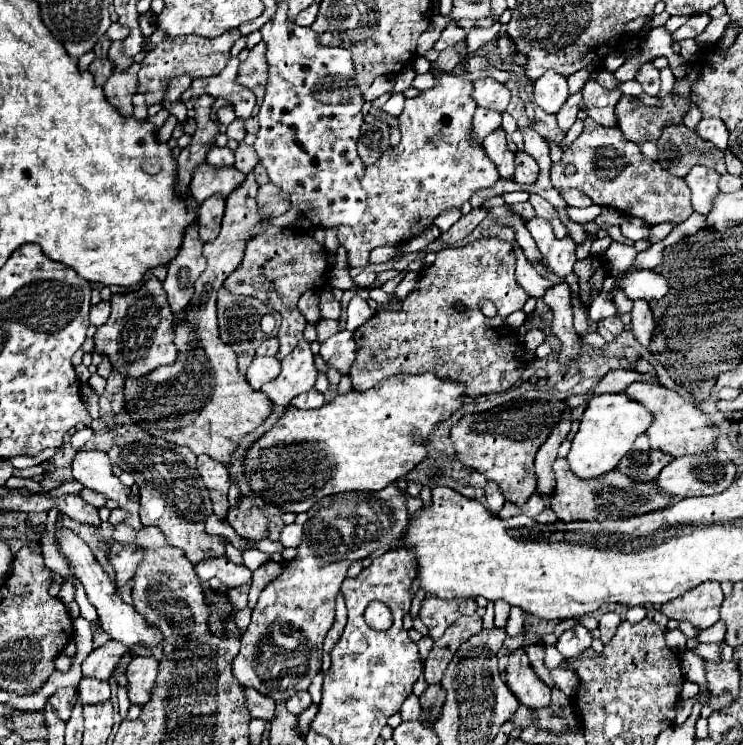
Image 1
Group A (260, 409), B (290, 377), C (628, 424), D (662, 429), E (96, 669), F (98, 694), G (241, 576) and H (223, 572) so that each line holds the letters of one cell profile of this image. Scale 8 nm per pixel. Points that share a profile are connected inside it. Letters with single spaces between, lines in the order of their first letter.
A
B
C
D
E
F
G H

